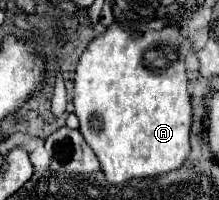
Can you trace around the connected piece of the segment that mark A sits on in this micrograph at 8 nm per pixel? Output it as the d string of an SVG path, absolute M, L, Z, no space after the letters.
M111 24L81 54L73 98L81 122L79 132L95 150L111 184L159 176L177 170L187 160L193 104L185 60L191 50L181 26L165 26L165 30L147 30L135 36L131 30Z

